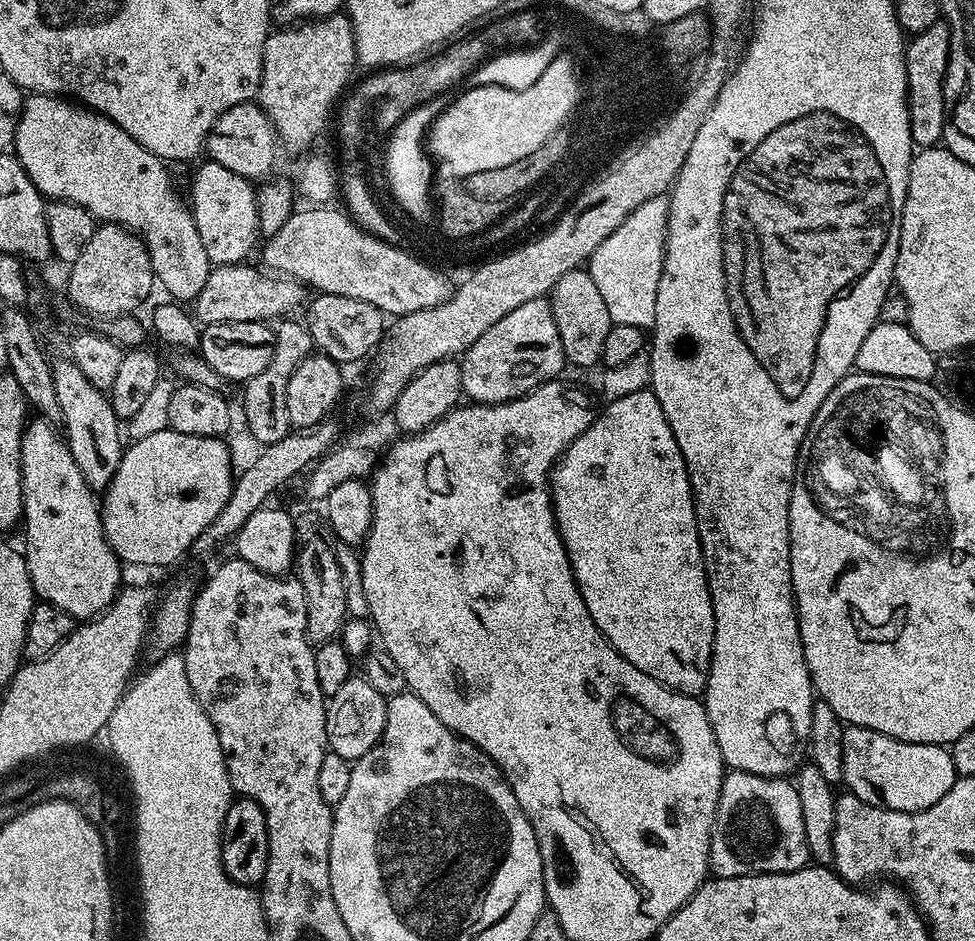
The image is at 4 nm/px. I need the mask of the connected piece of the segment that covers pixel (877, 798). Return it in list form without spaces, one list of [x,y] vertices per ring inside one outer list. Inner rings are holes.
[[[853,724],[847,725],[842,734],[842,770],[847,791],[862,798],[862,802],[903,812],[921,812],[934,806],[958,778],[947,747],[902,742],[873,728]]]

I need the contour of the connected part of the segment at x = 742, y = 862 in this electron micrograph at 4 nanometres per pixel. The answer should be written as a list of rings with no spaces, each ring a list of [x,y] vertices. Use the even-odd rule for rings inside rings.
[[[729,771],[722,782],[722,790],[718,798],[716,824],[712,827],[712,841],[710,842],[710,858],[708,866],[713,877],[738,878],[739,876],[755,876],[767,872],[793,872],[805,867],[809,863],[808,843],[806,842],[806,826],[802,826],[802,802],[798,802],[798,790],[791,779],[778,776],[759,776],[749,772]]]

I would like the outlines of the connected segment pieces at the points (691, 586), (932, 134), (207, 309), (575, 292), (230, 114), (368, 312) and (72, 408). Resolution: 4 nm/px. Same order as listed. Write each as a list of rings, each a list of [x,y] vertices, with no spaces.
[[[651,390],[609,399],[605,404],[604,412],[602,408],[592,425],[582,435],[572,440],[572,445],[561,454],[552,470],[550,491],[556,525],[566,546],[566,554],[570,558],[576,584],[580,587],[582,602],[586,602],[586,610],[590,610],[590,618],[594,618],[598,630],[610,641],[614,650],[618,650],[618,654],[622,654],[626,662],[638,666],[642,674],[650,674],[650,678],[662,682],[667,688],[672,688],[675,692],[685,692],[688,696],[699,697],[708,684],[716,623],[708,589],[708,573],[704,570],[704,555],[700,549],[700,535],[696,525],[696,502],[692,495],[686,462],[682,458],[682,450],[678,450],[674,430],[670,430],[670,422],[666,422],[666,414],[662,414],[662,406]]]
[[[938,22],[930,26],[930,30],[913,35],[904,49],[910,134],[917,149],[935,148],[944,139],[944,125],[948,122],[950,107],[949,101],[944,98],[944,75],[948,69],[949,54],[950,30],[944,22]]]
[[[251,263],[218,264],[209,271],[206,286],[196,295],[194,316],[201,325],[218,322],[250,322],[251,320],[271,321],[271,316],[284,318],[305,299],[305,289],[299,280],[273,274],[263,267],[251,268]]]
[[[583,268],[562,274],[552,287],[550,303],[554,322],[558,322],[558,338],[562,338],[564,359],[576,368],[592,368],[604,359],[606,338],[612,329],[610,310],[606,310],[606,302],[602,302],[602,294],[598,294],[598,286],[594,286],[594,278]]]
[[[249,102],[230,106],[230,110],[226,110],[226,114],[218,118],[218,122],[214,122],[214,126],[208,132],[206,156],[213,164],[226,166],[226,170],[234,170],[234,174],[245,176],[253,182],[260,182],[273,175],[276,148],[278,149],[278,137],[270,118],[259,103]]]
[[[321,292],[307,301],[308,317],[306,323],[310,330],[313,345],[323,355],[329,356],[341,366],[352,364],[363,356],[371,357],[386,335],[386,317],[370,302],[362,302],[358,298],[346,298],[342,294],[326,294]]]
[[[75,360],[51,361],[54,374],[54,392],[58,394],[60,407],[59,423],[64,424],[62,435],[67,443],[74,462],[78,462],[78,470],[82,470],[82,478],[86,478],[89,488],[103,490],[114,478],[124,457],[125,441],[120,441],[122,436],[122,421],[114,414],[109,393],[103,388],[94,386],[86,374],[76,365]]]

